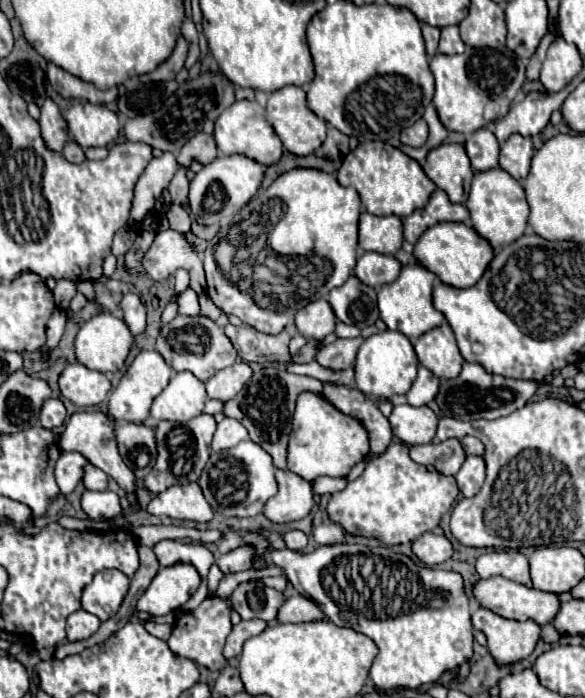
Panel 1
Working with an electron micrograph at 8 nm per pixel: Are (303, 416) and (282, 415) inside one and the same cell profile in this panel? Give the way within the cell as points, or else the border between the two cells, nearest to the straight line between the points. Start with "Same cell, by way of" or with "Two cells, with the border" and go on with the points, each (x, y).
Two cells, with the border (287, 468), (288, 443), (290, 433), (292, 432), (296, 401), (305, 392), (323, 396)

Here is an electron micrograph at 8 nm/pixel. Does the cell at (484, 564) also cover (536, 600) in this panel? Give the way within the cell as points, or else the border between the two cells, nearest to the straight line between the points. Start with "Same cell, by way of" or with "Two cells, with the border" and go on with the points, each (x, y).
Two cells, with the border (481, 578), (489, 579), (490, 577), (502, 576), (506, 579), (510, 579), (510, 581), (515, 581), (516, 583), (525, 585), (526, 587), (533, 588)

